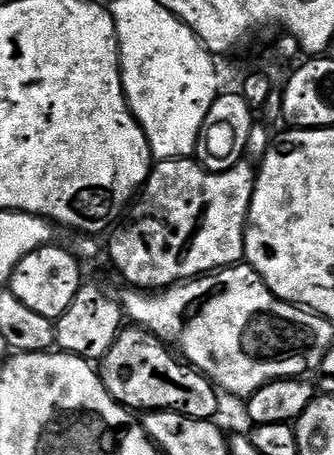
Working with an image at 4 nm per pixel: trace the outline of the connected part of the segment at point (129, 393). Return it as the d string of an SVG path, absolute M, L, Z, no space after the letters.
M125 326L105 353L98 370L101 381L117 403L133 412L177 411L195 419L217 418L221 396L212 380L177 358L157 335L152 335L145 327Z

